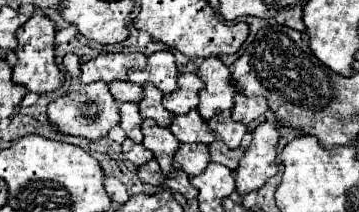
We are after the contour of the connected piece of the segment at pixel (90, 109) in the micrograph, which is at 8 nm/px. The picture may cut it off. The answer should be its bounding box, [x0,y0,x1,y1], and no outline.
[47,53,119,139]

